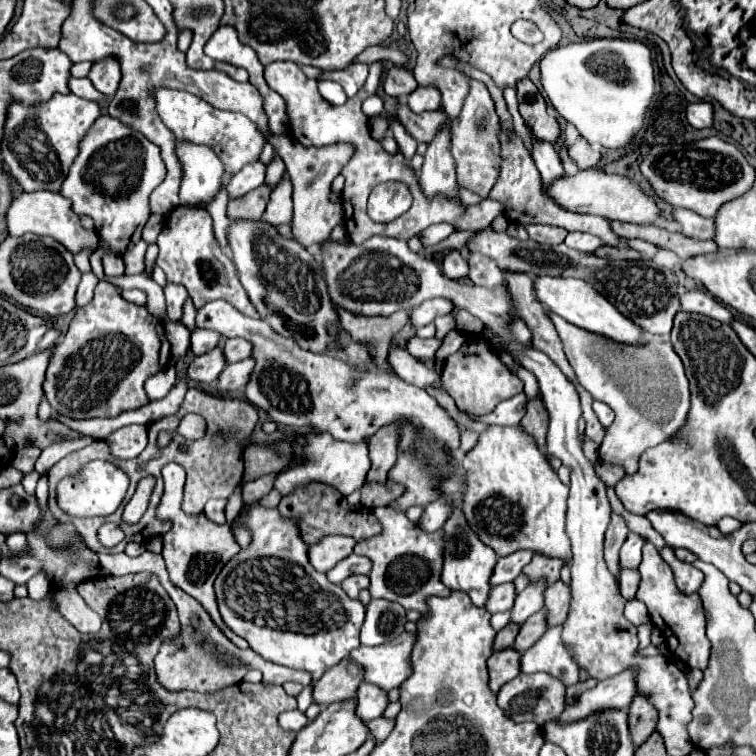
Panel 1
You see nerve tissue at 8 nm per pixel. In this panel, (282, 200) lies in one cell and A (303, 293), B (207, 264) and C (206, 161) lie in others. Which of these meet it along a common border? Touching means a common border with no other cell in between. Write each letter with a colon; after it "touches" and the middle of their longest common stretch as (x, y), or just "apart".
A: touches (268, 222)
B: apart
C: apart

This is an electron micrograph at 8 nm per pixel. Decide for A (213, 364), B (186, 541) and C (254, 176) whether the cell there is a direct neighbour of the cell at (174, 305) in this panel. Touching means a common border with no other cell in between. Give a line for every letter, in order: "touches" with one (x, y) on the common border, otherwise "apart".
A: apart
B: apart
C: apart

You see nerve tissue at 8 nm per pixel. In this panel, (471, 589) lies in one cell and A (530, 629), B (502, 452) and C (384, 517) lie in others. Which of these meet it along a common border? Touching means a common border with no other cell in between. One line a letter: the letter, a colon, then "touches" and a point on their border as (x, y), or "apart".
A: apart
B: touches (466, 520)
C: touches (443, 561)

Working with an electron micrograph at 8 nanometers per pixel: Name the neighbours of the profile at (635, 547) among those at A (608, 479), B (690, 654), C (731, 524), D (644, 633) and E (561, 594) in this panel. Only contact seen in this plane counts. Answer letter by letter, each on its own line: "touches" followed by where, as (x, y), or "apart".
A: apart
B: touches (641, 554)
C: apart
D: apart
E: apart

